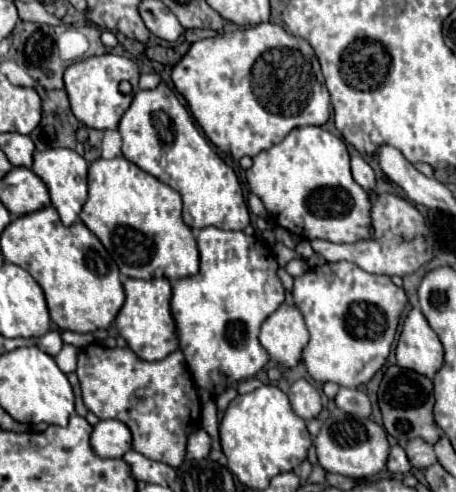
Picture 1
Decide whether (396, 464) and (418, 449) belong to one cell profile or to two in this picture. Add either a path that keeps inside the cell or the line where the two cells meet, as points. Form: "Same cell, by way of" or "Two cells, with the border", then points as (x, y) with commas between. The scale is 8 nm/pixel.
Two cells, with the border (405, 447), (407, 457), (411, 462), (413, 470)

